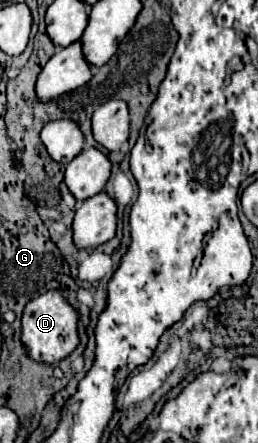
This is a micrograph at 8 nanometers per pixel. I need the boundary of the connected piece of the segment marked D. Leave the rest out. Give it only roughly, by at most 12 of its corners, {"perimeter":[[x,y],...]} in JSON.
{"perimeter":[[62,290],[24,306],[28,356],[56,364],[78,346],[76,310]]}

